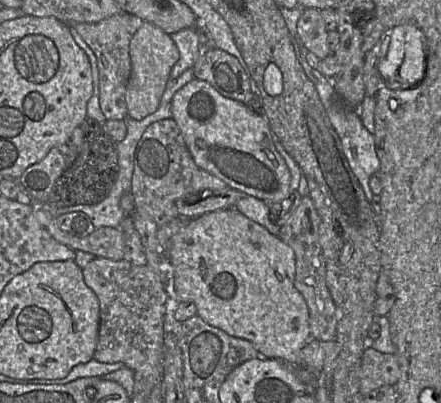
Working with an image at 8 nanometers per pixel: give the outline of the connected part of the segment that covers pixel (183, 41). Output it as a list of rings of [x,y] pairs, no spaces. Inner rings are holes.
[[[197,28],[180,30],[170,35],[179,50],[179,59],[170,73],[171,79],[176,79],[184,71],[194,67],[203,51],[203,36]]]

